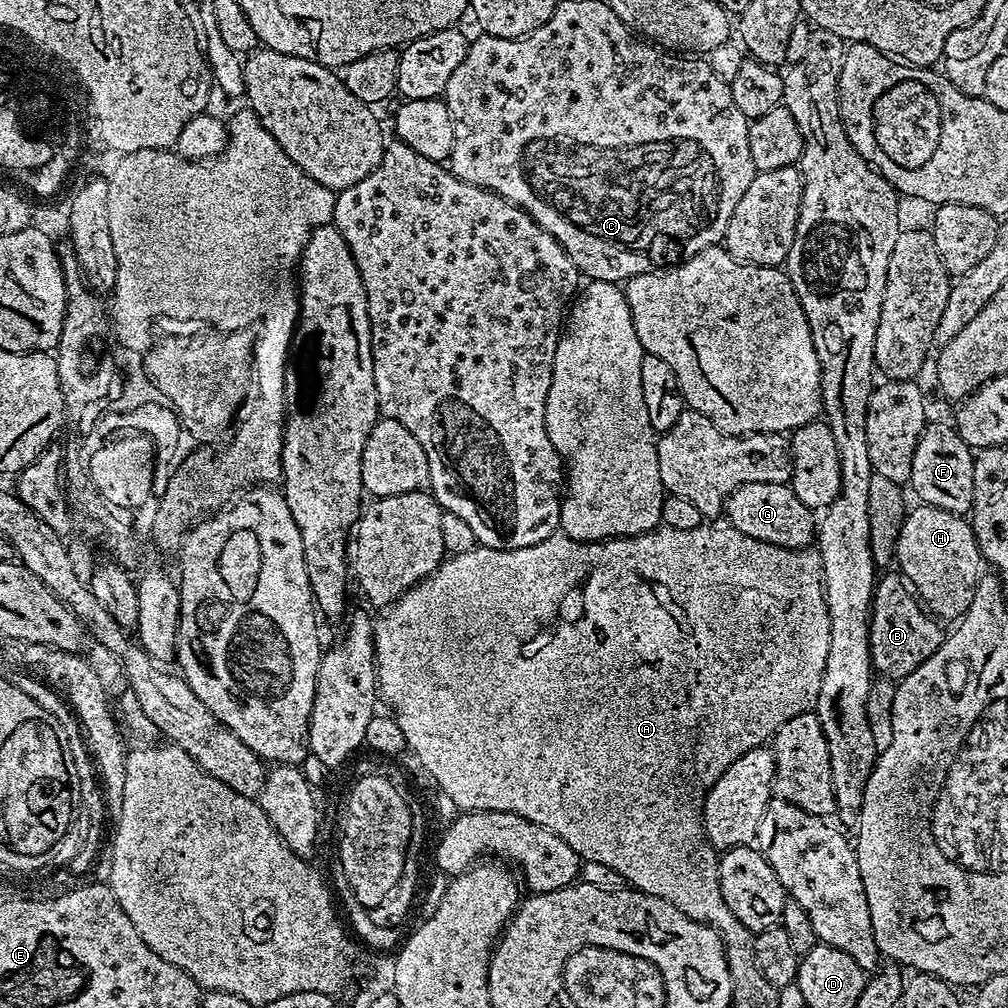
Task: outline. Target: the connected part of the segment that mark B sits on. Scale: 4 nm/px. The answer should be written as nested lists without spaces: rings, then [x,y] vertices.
[[[899,571],[888,572],[885,576],[883,573],[876,586],[868,621],[868,648],[872,652],[873,669],[884,676],[909,676],[944,645],[946,632],[940,629],[939,623],[935,615],[926,611]]]

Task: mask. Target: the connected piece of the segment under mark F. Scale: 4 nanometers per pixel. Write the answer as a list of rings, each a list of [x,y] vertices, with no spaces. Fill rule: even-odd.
[[[929,421],[915,447],[908,484],[921,503],[956,515],[965,515],[971,511],[973,502],[974,464],[973,449],[958,435],[949,421]]]

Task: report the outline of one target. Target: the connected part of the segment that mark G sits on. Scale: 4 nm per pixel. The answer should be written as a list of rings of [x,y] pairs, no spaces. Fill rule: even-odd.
[[[767,480],[742,484],[727,497],[726,516],[727,512],[727,523],[750,538],[783,548],[806,548],[813,543],[813,509],[807,508],[787,483]]]

